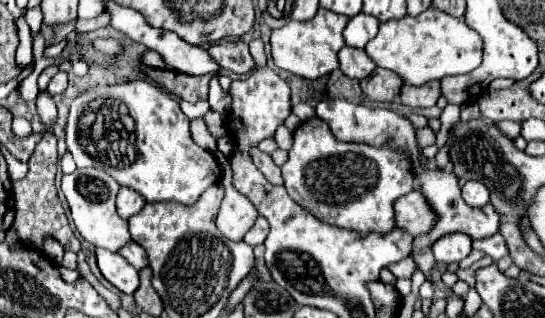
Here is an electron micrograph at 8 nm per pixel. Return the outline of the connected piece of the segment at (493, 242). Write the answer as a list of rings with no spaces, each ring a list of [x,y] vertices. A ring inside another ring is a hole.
[[[501,234],[483,238],[483,240],[473,240],[473,248],[485,252],[487,256],[491,256],[493,262],[499,262],[501,258],[505,258],[509,254],[507,252],[507,244],[505,244],[505,238]]]

